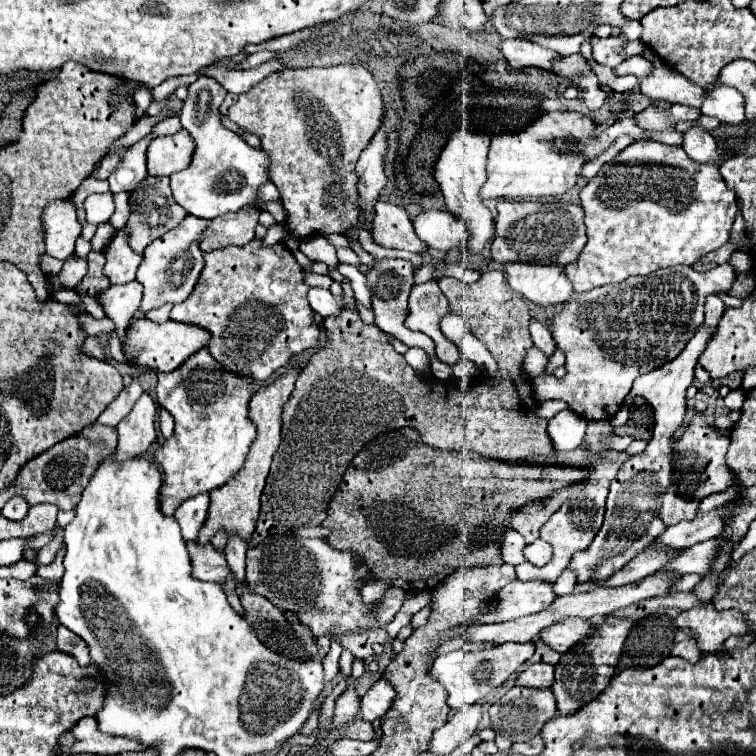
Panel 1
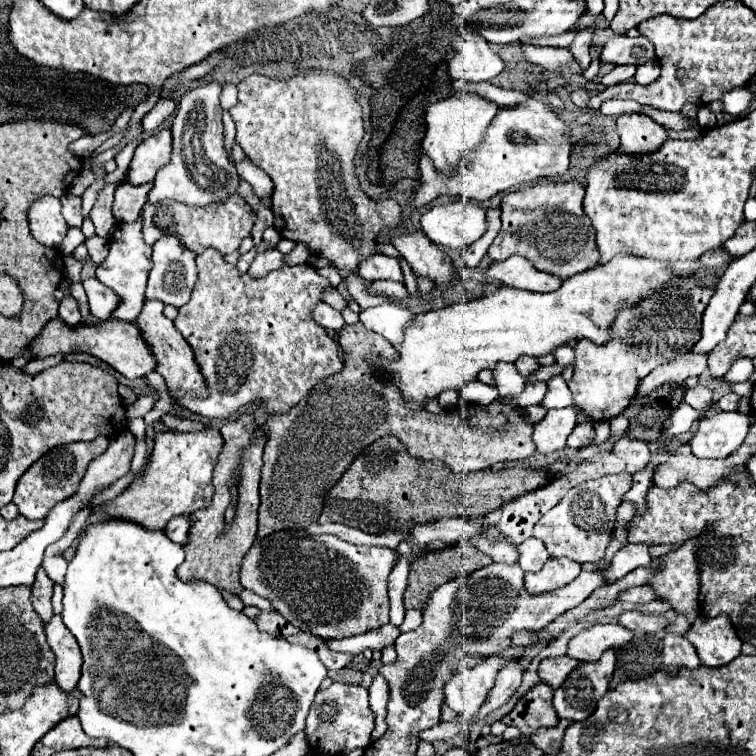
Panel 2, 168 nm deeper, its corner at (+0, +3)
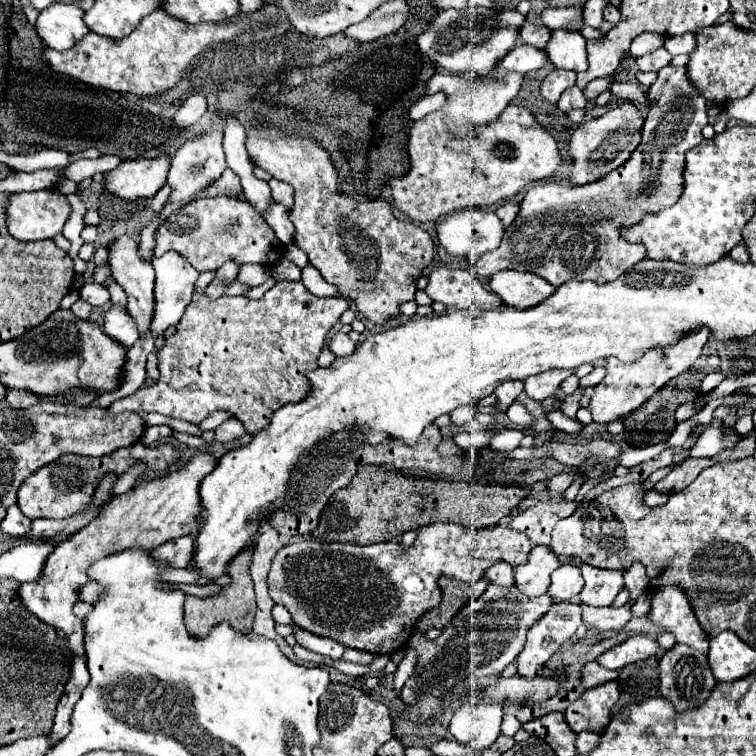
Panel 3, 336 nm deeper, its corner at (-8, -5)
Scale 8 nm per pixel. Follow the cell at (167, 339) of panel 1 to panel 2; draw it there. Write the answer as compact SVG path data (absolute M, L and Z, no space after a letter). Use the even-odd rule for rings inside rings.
M56 316L42 328L40 336L36 336L30 342L24 356L26 358L46 358L46 356L54 356L54 354L60 354L60 352L62 354L86 352L86 354L106 362L108 366L112 366L116 372L120 372L128 380L142 378L156 368L154 356L150 354L148 344L144 344L144 338L140 336L140 330L136 328L136 324L128 324L128 322L120 322L120 320L78 324L78 326L72 328L60 316Z

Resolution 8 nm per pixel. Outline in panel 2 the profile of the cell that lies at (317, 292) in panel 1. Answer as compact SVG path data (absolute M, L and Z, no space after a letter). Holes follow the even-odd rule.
M320 302L316 308L314 308L314 320L324 326L326 330L334 330L334 332L340 332L344 328L344 318L338 310L330 308L326 302Z

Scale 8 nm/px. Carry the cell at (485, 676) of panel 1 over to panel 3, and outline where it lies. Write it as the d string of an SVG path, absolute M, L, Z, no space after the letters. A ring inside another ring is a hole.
M464 700L456 710L448 730L458 742L474 748L474 752L480 752L494 744L494 740L500 734L500 724L502 724L500 704Z

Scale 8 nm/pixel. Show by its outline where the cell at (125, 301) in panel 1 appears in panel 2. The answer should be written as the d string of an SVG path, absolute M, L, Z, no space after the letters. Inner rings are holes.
M88 278L82 282L86 296L88 296L88 306L90 306L90 314L96 316L98 320L108 320L112 314L112 308L116 308L116 294L106 288L98 278Z

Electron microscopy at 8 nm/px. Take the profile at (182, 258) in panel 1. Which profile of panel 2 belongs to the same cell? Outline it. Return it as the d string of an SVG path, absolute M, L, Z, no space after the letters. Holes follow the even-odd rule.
M168 234L168 236L162 236L154 246L154 252L152 252L152 270L150 270L150 276L148 276L148 288L146 288L146 298L150 300L160 300L164 304L172 304L176 308L184 306L190 296L192 296L192 288L196 284L196 254L192 250L186 250L180 240L176 240L176 236Z

